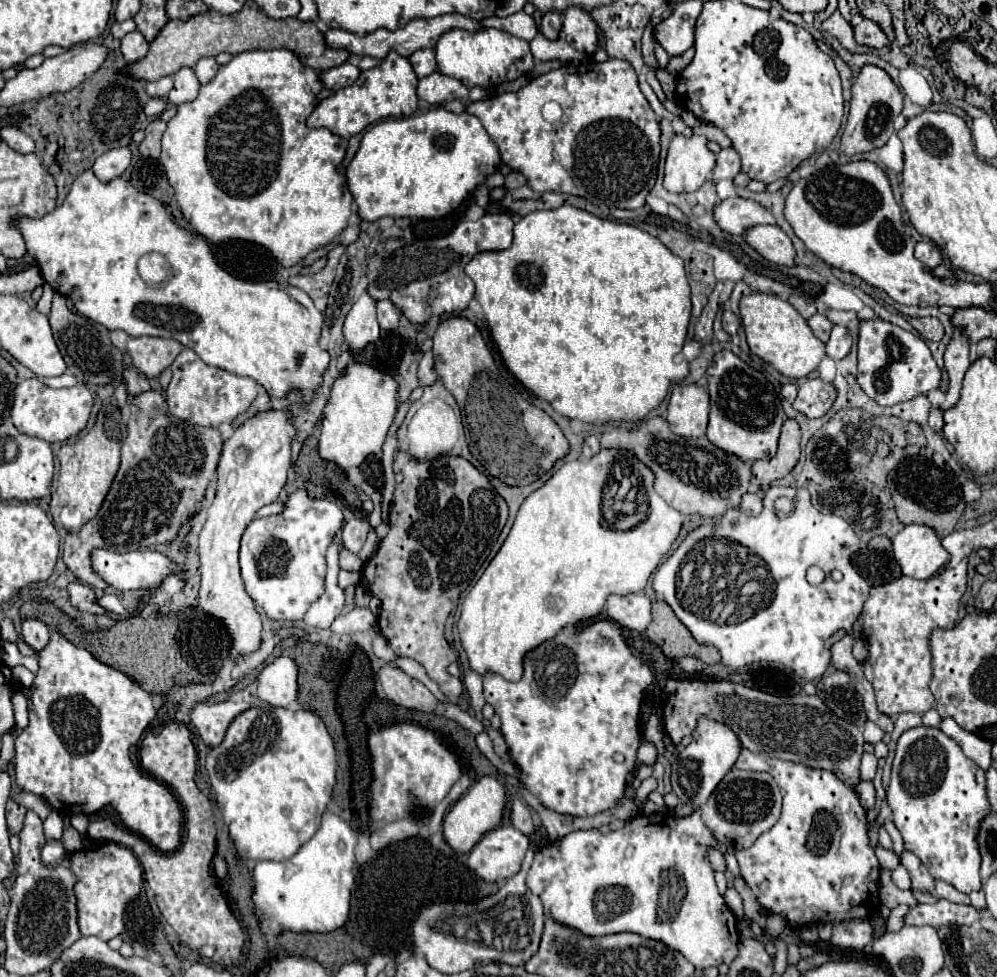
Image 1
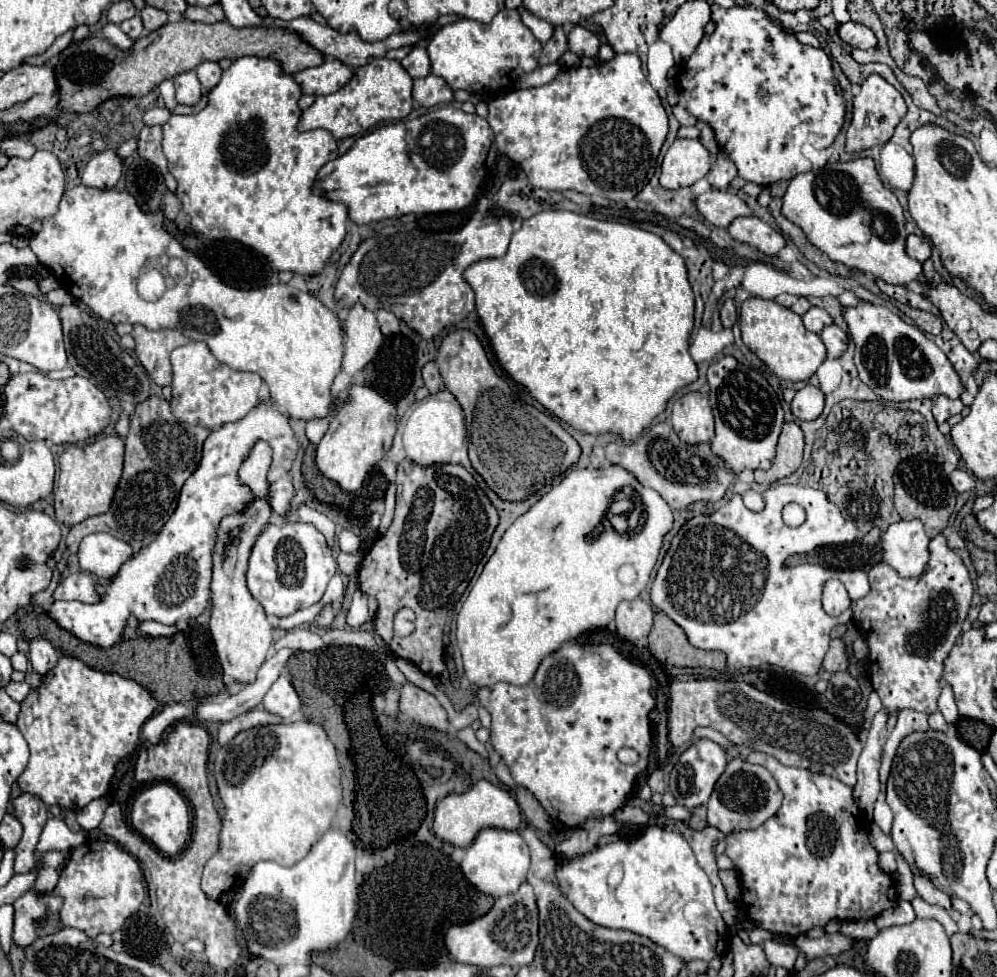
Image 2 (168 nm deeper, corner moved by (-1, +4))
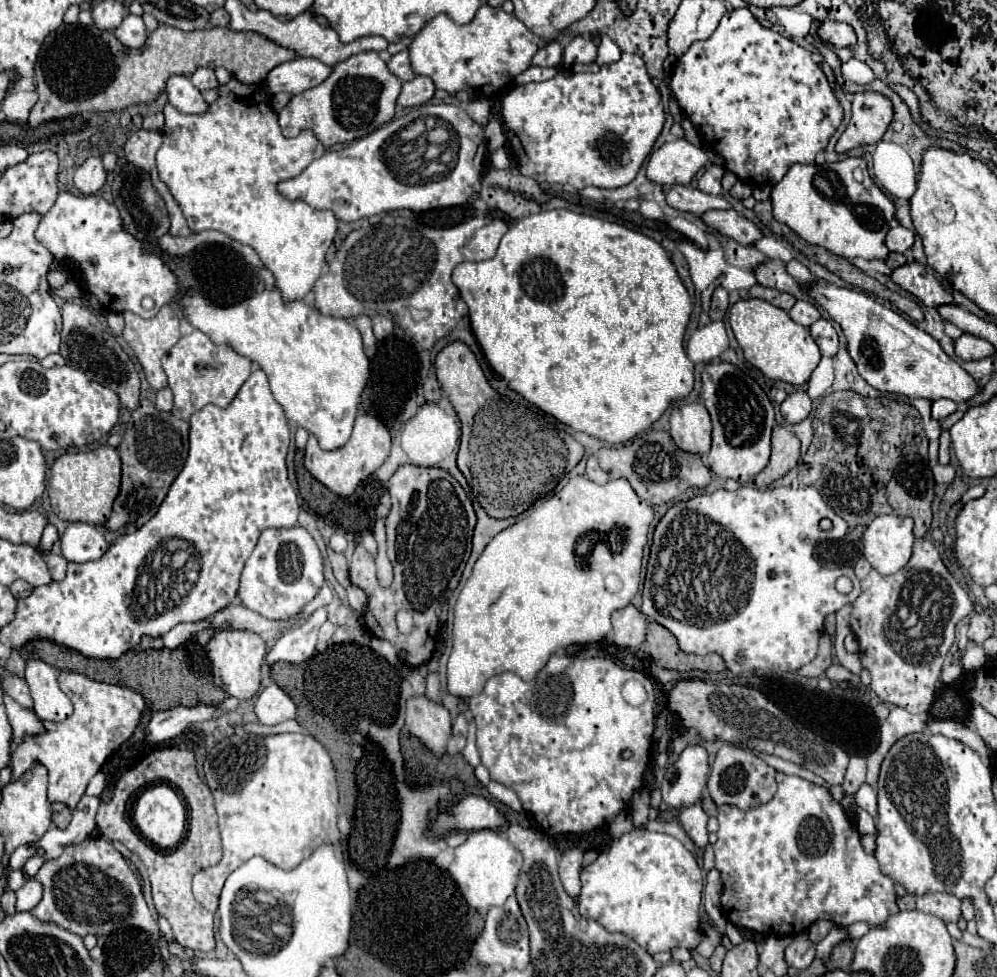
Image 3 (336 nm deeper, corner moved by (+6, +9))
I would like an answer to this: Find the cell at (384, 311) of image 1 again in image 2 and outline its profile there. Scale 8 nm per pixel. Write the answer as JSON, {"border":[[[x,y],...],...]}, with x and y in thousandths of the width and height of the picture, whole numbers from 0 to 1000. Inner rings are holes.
{"border":[[[379,317],[379,332],[381,332],[381,338],[385,344],[401,340],[401,328],[395,321],[391,321],[389,317]]]}

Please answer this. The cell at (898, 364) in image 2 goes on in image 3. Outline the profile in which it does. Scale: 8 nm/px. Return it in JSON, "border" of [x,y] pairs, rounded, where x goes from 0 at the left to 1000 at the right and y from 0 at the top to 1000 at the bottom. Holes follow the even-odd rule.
{"border":[[[813,292],[809,300],[844,333],[850,345],[850,357],[860,374],[862,384],[878,398],[910,404],[914,408],[928,406],[954,408],[958,412],[974,408],[982,398],[976,386],[948,363],[942,349],[932,341],[918,335],[906,322],[880,310],[876,304],[864,298],[846,296],[840,292]]]}

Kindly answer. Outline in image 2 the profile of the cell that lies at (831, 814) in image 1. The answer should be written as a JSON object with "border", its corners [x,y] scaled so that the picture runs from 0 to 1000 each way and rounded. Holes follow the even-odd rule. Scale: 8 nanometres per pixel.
{"border":[[[752,770],[752,774],[748,778],[752,778],[754,782],[762,782],[762,784],[770,786],[776,792],[776,796],[780,798],[782,809],[786,811],[786,819],[784,819],[782,829],[774,837],[770,837],[764,845],[760,845],[756,850],[738,850],[738,852],[732,852],[728,856],[728,870],[726,870],[726,874],[738,884],[738,890],[742,895],[742,905],[744,905],[744,923],[746,923],[746,927],[750,931],[750,938],[756,942],[756,946],[760,950],[766,950],[766,952],[770,952],[774,956],[788,956],[788,958],[796,958],[798,960],[802,956],[808,956],[816,948],[826,950],[832,942],[877,942],[881,936],[885,936],[887,931],[891,931],[891,929],[895,929],[899,925],[897,901],[895,901],[893,895],[885,893],[883,886],[881,886],[881,872],[879,872],[879,868],[871,860],[871,852],[869,852],[871,847],[865,841],[865,831],[863,831],[863,827],[859,825],[859,821],[855,817],[855,807],[851,807],[849,802],[845,802],[839,796],[832,796],[828,792],[816,792],[812,788],[786,784],[780,778],[776,778],[776,776],[772,776],[770,772],[764,772],[764,770]]]}

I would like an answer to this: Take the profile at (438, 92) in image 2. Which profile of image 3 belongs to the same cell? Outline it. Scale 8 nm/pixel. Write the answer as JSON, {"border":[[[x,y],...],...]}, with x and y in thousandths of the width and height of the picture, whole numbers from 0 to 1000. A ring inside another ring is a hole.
{"border":[[[418,77],[416,81],[404,85],[404,93],[398,105],[402,110],[418,110],[418,107],[428,105],[434,97],[436,97],[436,85],[432,83],[432,79]]]}

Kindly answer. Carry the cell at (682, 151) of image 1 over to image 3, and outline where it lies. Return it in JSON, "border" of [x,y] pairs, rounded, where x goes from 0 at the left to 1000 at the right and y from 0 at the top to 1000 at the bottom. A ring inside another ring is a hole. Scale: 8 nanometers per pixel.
{"border":[[[677,142],[653,157],[649,181],[661,189],[689,189],[709,165],[703,150],[689,142]]]}

